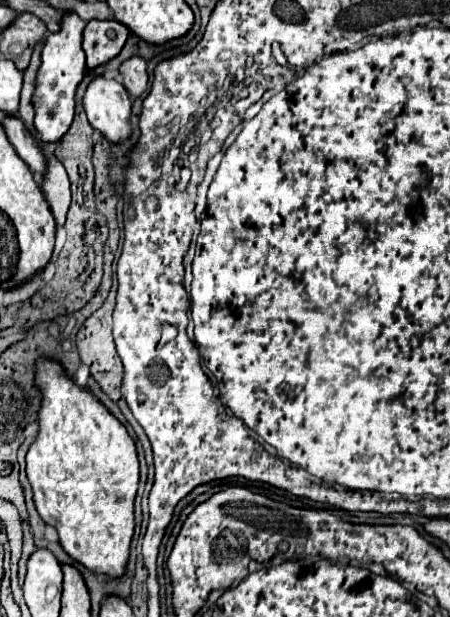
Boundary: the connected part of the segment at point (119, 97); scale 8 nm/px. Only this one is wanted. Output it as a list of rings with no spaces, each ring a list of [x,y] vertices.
[[[104,76],[94,78],[84,96],[88,122],[98,130],[108,144],[120,144],[132,136],[130,124],[130,96],[126,88]]]

